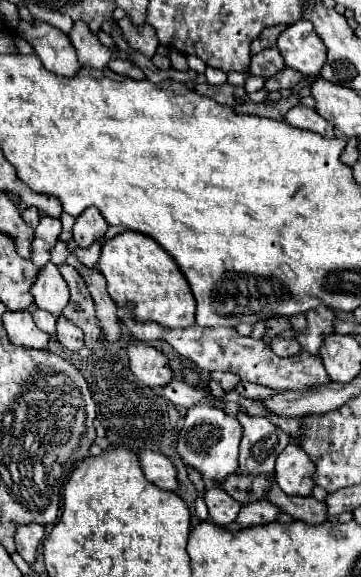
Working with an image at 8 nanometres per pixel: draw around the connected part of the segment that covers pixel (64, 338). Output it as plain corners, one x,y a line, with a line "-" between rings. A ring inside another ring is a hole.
63,317
57,321
57,339
61,341
61,345
71,351
71,353
77,353
85,347
85,341
83,341
83,331
79,327
75,327
73,323
65,321

